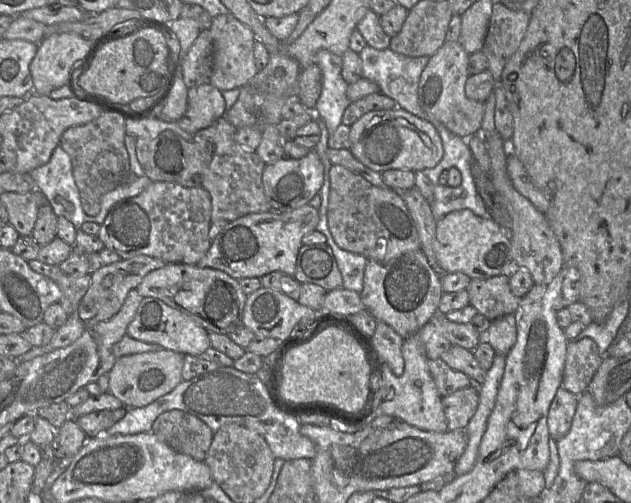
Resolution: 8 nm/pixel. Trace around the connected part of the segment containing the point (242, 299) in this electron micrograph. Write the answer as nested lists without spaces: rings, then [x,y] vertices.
[[[170,263],[146,274],[135,289],[142,297],[158,298],[182,312],[207,332],[227,335],[242,324],[247,295],[238,280],[221,270]]]

